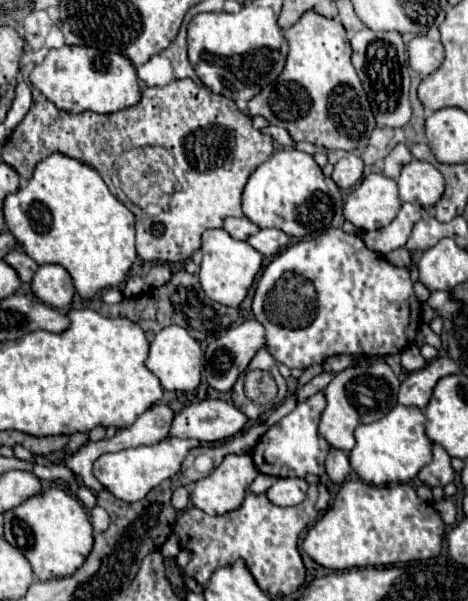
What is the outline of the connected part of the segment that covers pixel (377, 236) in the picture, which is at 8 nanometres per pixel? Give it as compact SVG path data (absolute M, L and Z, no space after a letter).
M404 202L398 216L386 228L380 228L380 230L374 230L374 232L362 232L360 238L364 240L368 250L378 252L378 254L388 254L396 248L406 246L406 242L410 238L410 232L412 232L412 226L420 218L422 218L420 206Z

